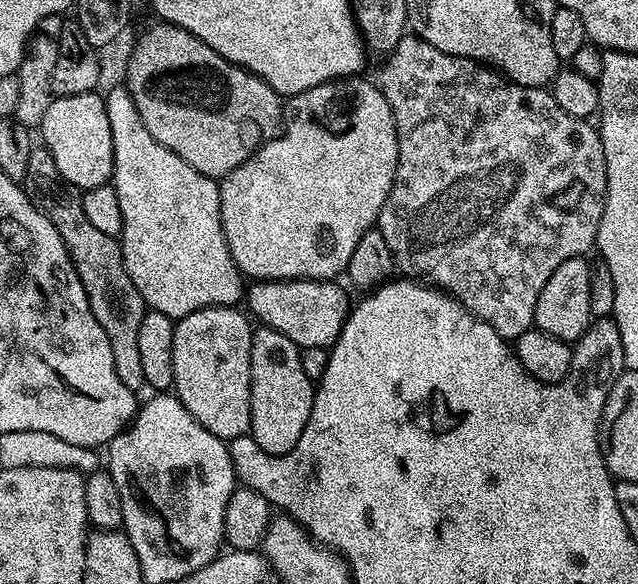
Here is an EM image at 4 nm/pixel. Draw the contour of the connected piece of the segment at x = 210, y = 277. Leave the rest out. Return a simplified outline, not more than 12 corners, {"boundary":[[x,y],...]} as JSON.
{"boundary":[[103,98],[123,263],[178,320],[235,306],[245,278],[219,182]]}

